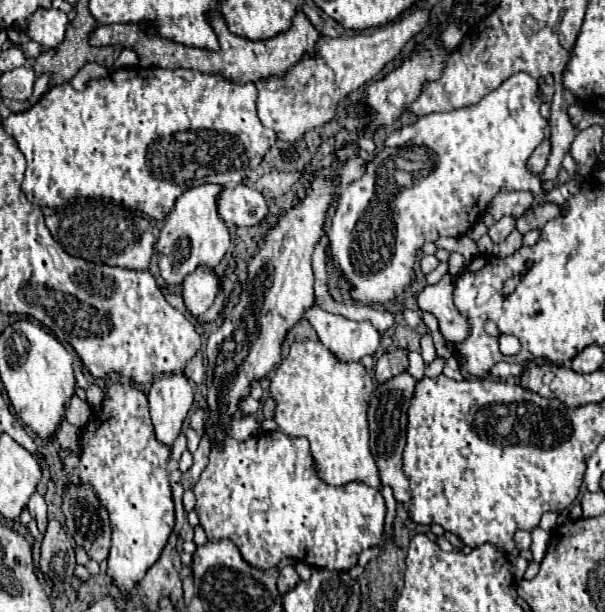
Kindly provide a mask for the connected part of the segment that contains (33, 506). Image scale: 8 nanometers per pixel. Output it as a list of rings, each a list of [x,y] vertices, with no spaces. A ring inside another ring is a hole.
[[[38,492],[32,494],[32,498],[28,502],[28,510],[36,518],[40,534],[44,534],[44,530],[46,530],[46,502],[44,502],[44,498]]]

